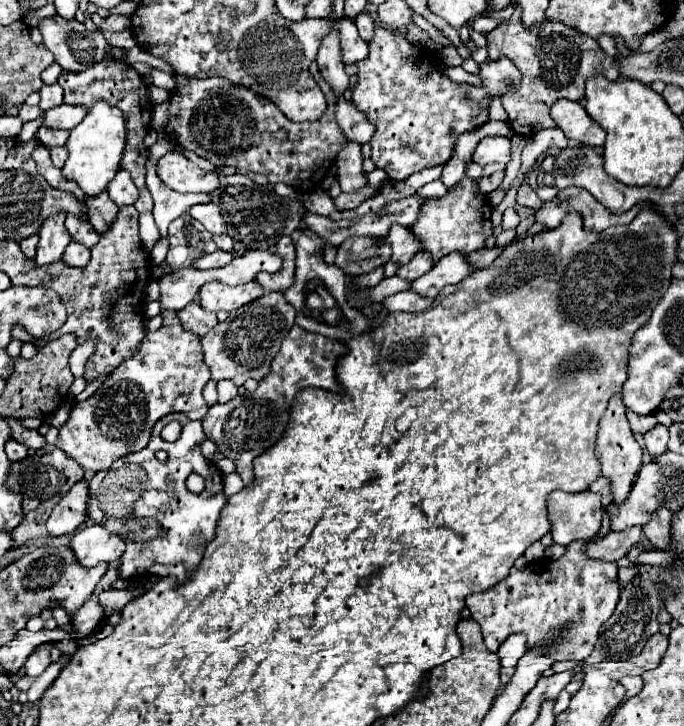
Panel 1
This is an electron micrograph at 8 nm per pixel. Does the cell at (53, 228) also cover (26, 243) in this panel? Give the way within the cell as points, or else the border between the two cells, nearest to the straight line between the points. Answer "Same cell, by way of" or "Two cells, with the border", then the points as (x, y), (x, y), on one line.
Two cells, with the border (34, 258), (36, 256), (37, 244), (39, 241), (39, 237), (37, 236), (37, 234)

